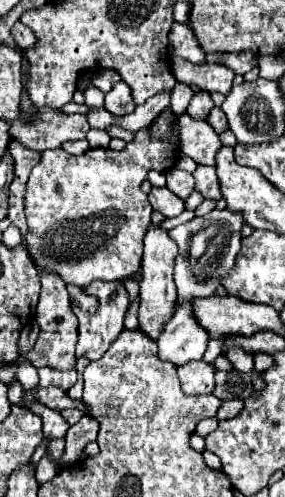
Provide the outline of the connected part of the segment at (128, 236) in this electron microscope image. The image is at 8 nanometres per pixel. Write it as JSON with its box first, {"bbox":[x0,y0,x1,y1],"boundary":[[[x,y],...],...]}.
{"bbox":[25,130,177,286],"boundary":[[[139,130],[135,140],[121,152],[109,148],[91,148],[81,156],[71,156],[63,150],[45,150],[41,162],[31,170],[25,190],[25,216],[29,232],[25,234],[25,246],[33,264],[39,270],[59,274],[65,284],[89,286],[95,280],[123,280],[139,270],[143,254],[143,236],[151,224],[153,209],[148,196],[141,192],[141,182],[149,170],[169,170],[177,162],[175,150],[167,142],[155,142],[147,138],[147,130]]]}

